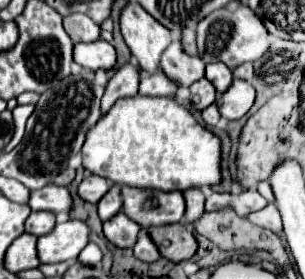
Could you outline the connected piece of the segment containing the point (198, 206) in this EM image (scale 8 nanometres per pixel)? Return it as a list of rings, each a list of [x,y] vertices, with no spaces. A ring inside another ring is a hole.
[[[192,187],[188,191],[184,191],[184,199],[186,199],[186,215],[184,215],[184,223],[190,225],[194,223],[202,213],[204,213],[204,193],[198,187]]]

